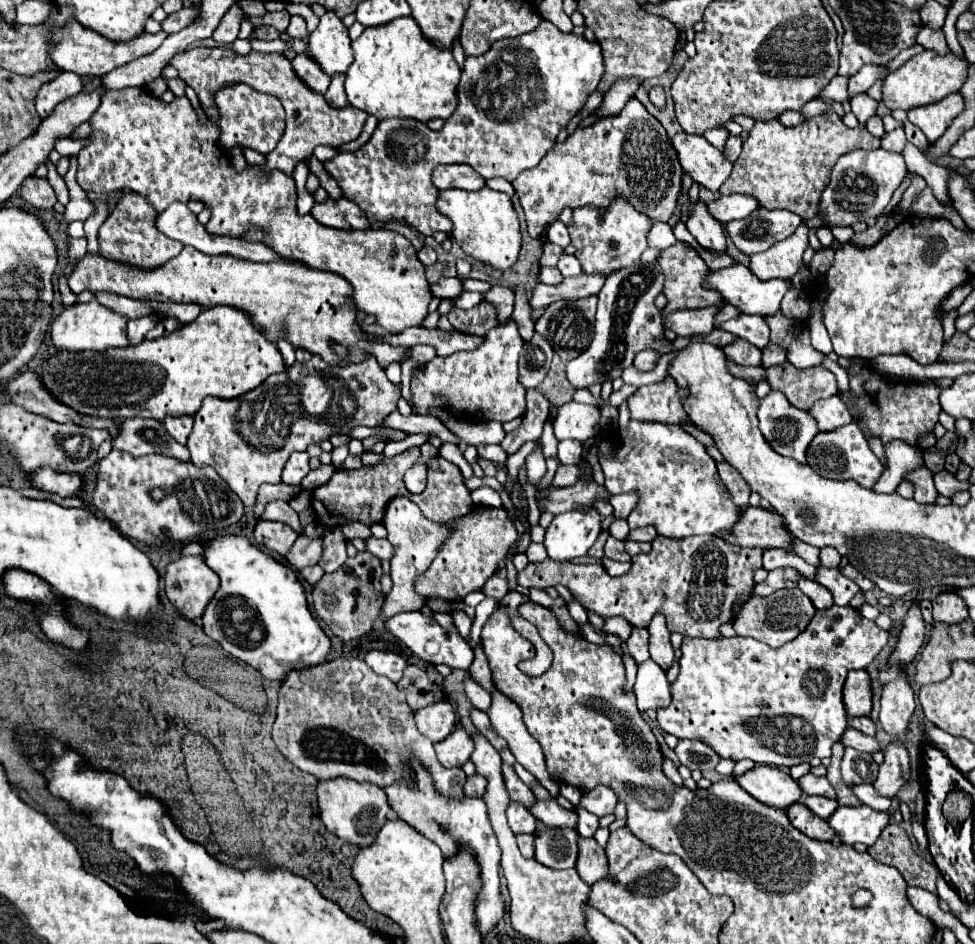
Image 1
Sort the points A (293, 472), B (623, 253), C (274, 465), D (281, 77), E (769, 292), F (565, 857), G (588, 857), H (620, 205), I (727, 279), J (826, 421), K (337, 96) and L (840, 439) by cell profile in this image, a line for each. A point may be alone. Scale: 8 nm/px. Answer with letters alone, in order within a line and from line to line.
A
B H
C
D
E I
F
G
J
K
L

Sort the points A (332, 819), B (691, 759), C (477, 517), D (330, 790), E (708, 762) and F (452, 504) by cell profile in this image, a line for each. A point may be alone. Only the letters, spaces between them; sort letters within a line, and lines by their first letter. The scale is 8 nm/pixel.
A D
B E
C
F

